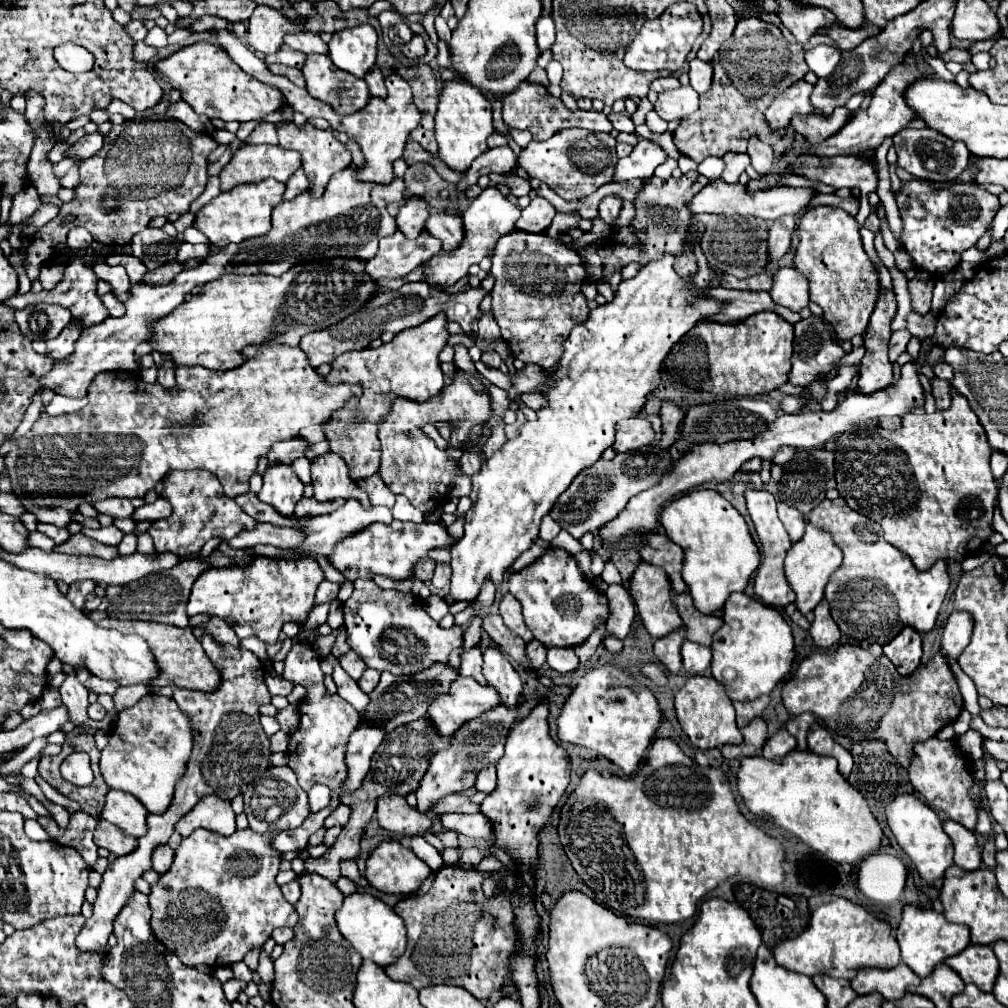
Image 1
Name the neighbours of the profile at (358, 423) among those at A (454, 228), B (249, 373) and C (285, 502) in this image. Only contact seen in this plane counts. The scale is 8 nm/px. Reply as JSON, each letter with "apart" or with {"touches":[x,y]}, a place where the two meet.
{"A":"apart","B":{"touches":[347,400]},"C":"apart"}

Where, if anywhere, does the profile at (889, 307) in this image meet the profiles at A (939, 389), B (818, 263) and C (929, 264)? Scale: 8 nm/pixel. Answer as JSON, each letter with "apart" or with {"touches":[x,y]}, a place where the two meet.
{"A":"apart","B":{"touches":[871,312]},"C":"apart"}

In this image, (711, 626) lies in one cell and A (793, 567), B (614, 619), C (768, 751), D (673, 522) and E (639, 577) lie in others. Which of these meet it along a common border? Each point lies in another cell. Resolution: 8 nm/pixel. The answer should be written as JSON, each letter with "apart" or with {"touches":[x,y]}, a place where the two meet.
{"A":"apart","B":"apart","C":"apart","D":{"touches":[697,608]},"E":{"touches":[676,610]}}

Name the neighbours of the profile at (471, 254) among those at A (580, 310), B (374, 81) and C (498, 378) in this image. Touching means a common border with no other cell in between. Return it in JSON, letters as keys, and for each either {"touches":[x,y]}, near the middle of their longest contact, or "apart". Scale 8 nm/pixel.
{"A":{"touches":[500,238]},"B":"apart","C":"apart"}

